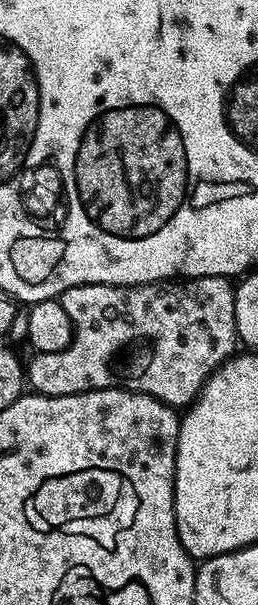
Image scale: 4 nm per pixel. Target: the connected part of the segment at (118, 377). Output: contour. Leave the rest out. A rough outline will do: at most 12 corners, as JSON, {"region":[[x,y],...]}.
{"region":[[226,276],[83,284],[33,393],[184,410],[237,351]]}

